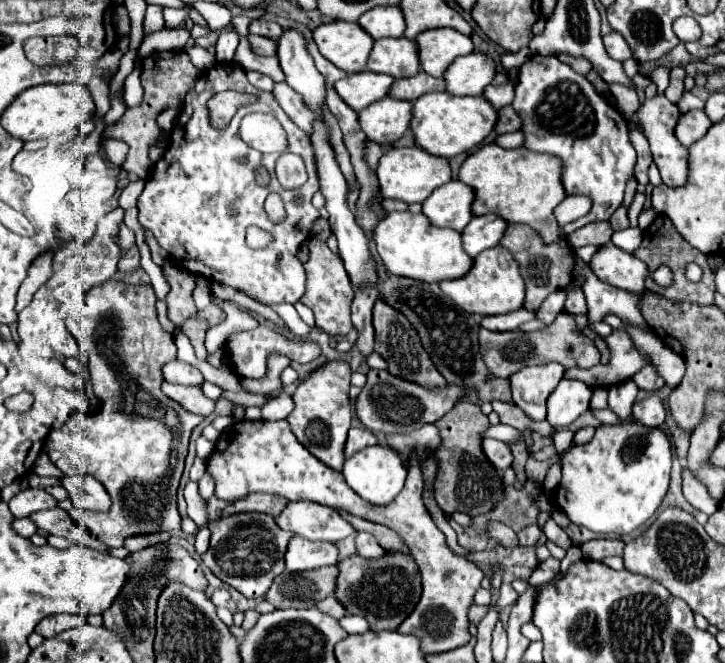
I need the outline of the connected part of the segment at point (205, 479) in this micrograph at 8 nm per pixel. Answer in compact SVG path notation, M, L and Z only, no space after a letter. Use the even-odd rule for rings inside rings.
M205 471L203 477L198 482L198 485L199 493L203 499L208 500L212 495L214 495L215 483L208 471Z

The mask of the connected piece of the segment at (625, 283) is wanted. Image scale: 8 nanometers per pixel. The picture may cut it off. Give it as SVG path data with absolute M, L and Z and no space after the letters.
M612 241L604 243L590 261L592 271L598 275L600 281L642 293L644 291L644 279L648 277L648 267L640 259L636 259L632 253L616 247Z

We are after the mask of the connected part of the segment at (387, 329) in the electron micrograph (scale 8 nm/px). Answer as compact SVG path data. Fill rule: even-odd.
M378 299L374 305L374 329L376 329L374 351L388 363L388 371L392 375L418 383L424 389L436 389L436 387L446 385L446 379L440 375L440 371L430 361L414 327L408 323L408 319L404 319L404 315L400 315L398 311L392 311L392 307L388 307L382 299Z

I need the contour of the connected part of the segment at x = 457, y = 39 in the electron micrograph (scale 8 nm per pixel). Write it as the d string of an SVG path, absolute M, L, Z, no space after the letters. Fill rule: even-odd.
M428 29L414 39L420 69L432 77L442 77L444 69L460 55L472 53L472 39L454 29Z

